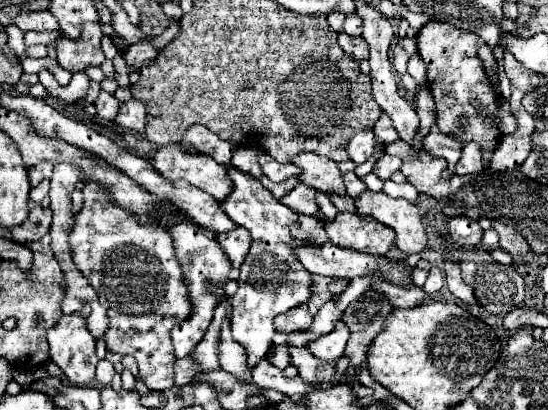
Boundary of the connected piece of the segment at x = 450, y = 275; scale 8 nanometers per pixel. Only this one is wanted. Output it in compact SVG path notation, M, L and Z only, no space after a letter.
M445 261L445 263L443 263L443 269L445 269L445 275L447 275L447 287L449 287L449 291L451 291L455 297L459 297L461 301L465 301L465 303L469 303L469 305L477 305L471 287L467 287L467 285L463 283L463 279L461 279L461 269L459 269L459 265L453 263L453 261Z

